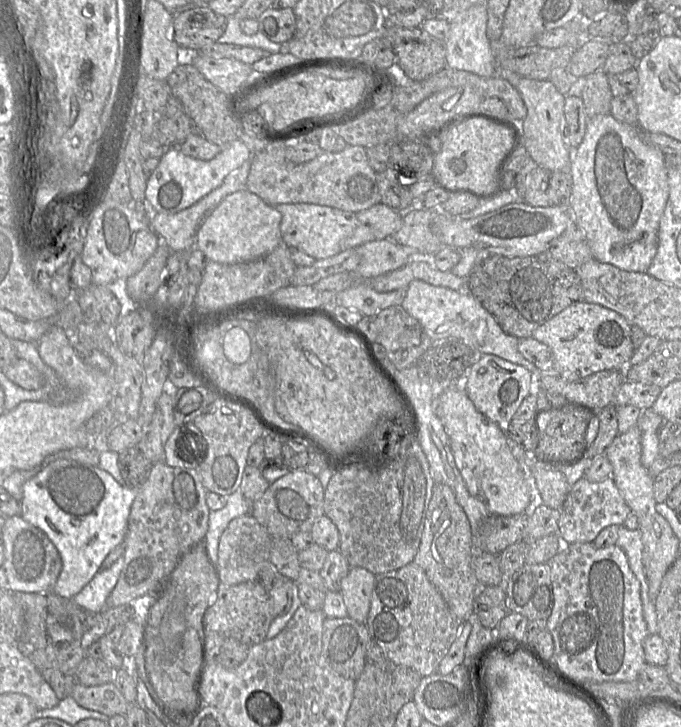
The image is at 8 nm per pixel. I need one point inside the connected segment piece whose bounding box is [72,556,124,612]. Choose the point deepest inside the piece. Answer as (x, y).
(93, 596)

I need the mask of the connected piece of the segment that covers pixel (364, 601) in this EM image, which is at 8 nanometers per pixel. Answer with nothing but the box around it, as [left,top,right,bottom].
[339,567,375,624]

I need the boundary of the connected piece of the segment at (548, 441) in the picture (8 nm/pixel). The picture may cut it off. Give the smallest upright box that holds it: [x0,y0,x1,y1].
[537,405,591,460]

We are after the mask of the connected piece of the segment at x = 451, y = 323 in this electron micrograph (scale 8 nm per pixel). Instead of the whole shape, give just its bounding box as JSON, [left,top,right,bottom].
[401,280,539,376]

